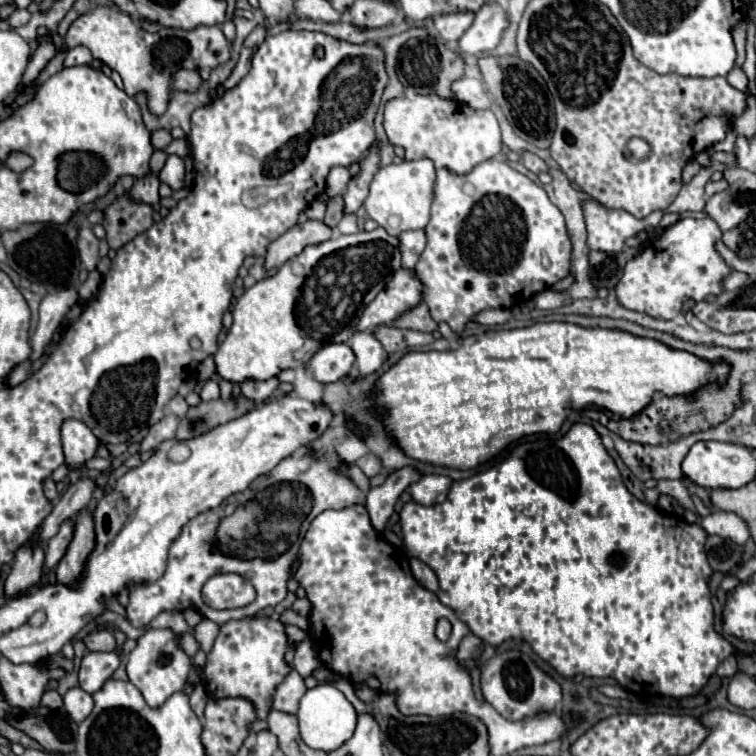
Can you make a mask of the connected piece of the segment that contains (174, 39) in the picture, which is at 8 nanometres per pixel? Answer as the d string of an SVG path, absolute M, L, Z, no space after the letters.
M100 4L92 6L86 14L78 16L70 24L64 42L68 48L90 48L94 58L108 64L122 76L124 90L128 96L134 96L136 92L144 90L150 98L152 112L162 112L166 108L174 70L178 70L180 66L188 66L190 70L216 68L230 58L230 44L222 34L220 26L198 26L188 32L176 28L162 28L158 30L158 34L150 34L142 30L130 16L118 12L116 8Z

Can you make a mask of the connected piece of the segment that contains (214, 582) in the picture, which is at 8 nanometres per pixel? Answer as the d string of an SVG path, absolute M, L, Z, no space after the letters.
M216 574L202 588L204 602L214 609L243 607L255 597L254 587L240 574Z

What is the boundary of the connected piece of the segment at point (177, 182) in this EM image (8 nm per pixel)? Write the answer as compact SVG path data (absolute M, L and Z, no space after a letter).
M176 154L168 156L168 160L158 176L160 176L160 182L166 182L172 190L180 190L184 186L184 176L186 176L184 160Z

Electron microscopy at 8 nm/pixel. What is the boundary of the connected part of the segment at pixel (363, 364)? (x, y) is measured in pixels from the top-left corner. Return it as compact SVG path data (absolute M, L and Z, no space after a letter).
M354 330L350 346L352 346L356 360L358 360L358 376L366 376L382 366L386 352L372 332Z

